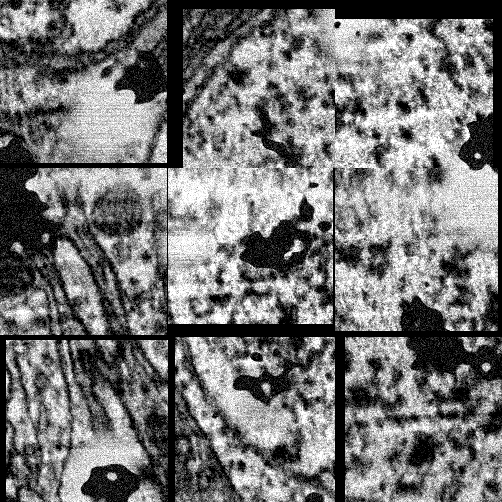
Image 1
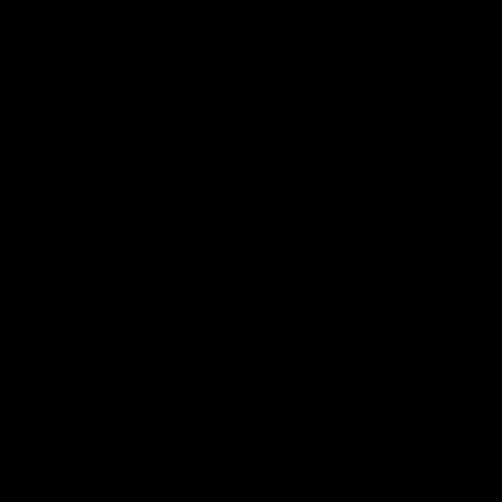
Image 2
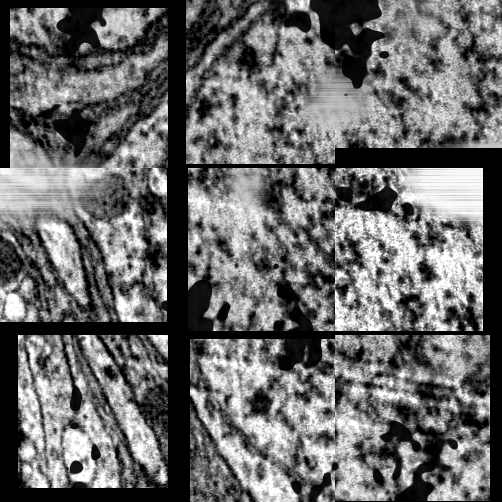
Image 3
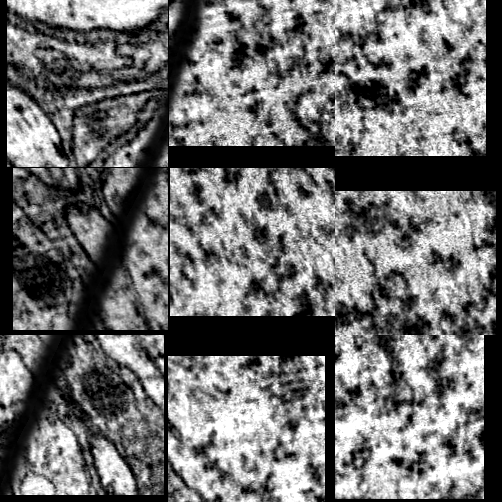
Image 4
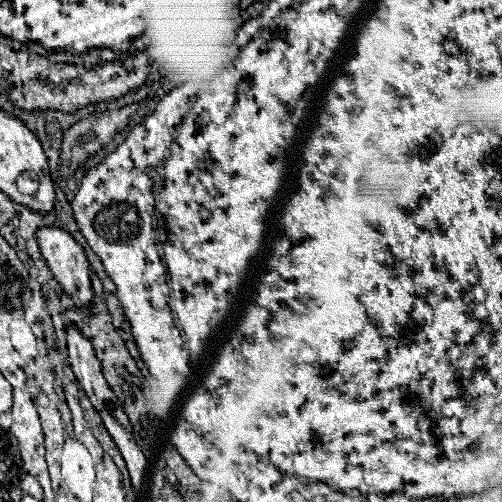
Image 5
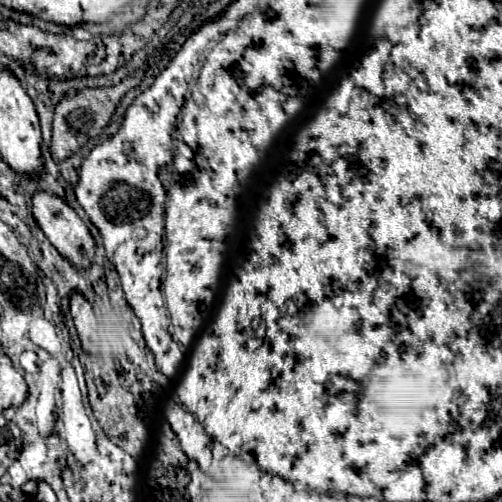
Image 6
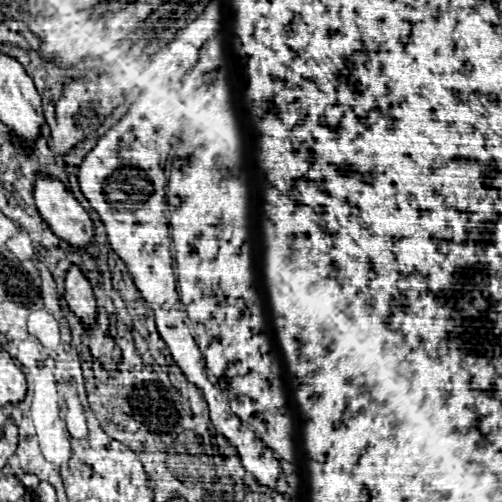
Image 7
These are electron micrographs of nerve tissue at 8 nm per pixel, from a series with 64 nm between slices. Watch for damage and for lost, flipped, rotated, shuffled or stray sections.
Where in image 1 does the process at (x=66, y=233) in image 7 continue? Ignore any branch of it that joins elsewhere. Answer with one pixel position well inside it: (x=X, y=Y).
(x=82, y=292)

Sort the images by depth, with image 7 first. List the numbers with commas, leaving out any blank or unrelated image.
7, 6, 4, 5, 3, 1

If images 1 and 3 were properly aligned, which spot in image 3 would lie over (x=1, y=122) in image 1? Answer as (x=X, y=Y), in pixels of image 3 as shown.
(x=21, y=134)

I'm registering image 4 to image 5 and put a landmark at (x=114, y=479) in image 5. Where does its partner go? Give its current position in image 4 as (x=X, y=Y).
(x=64, y=444)

